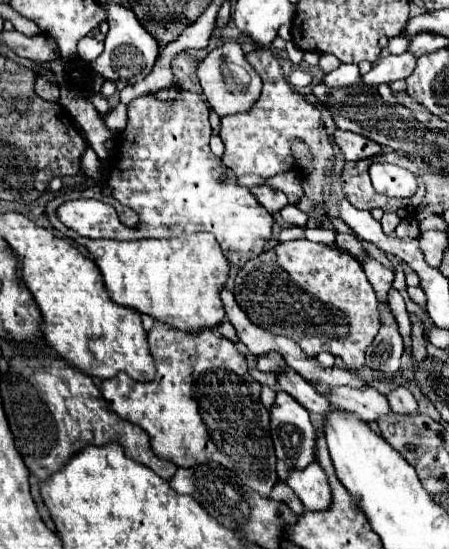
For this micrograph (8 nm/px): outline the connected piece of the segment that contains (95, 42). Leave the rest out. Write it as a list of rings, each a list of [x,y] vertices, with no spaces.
[[[83,37],[81,41],[79,41],[79,57],[83,59],[83,61],[93,61],[93,59],[97,59],[99,55],[101,55],[101,51],[103,51],[103,41],[99,41],[99,39],[95,39],[95,37]]]

